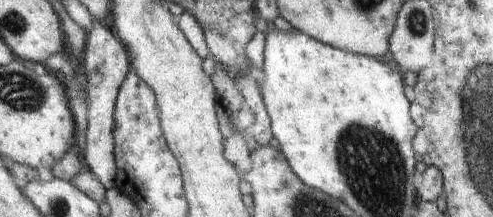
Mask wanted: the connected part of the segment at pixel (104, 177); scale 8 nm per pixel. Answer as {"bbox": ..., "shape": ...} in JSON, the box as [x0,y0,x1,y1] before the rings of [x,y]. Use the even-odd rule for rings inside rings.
{"bbox":[80,16,131,190],"shape":[[[91,16],[92,27],[87,34],[84,51],[84,73],[86,73],[86,105],[88,129],[82,141],[80,155],[87,168],[96,175],[102,187],[110,190],[115,186],[117,177],[116,165],[113,155],[113,130],[115,102],[124,82],[126,73],[131,69],[126,47],[120,43],[113,31],[104,29],[105,24]]]}

